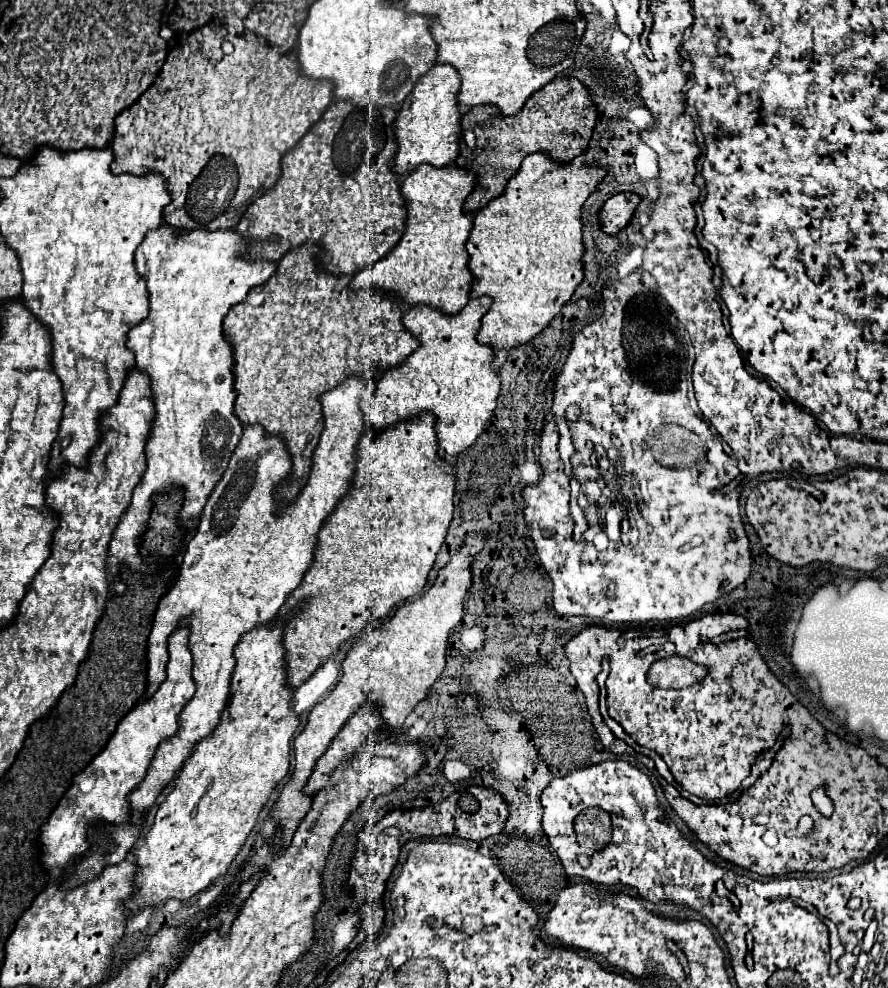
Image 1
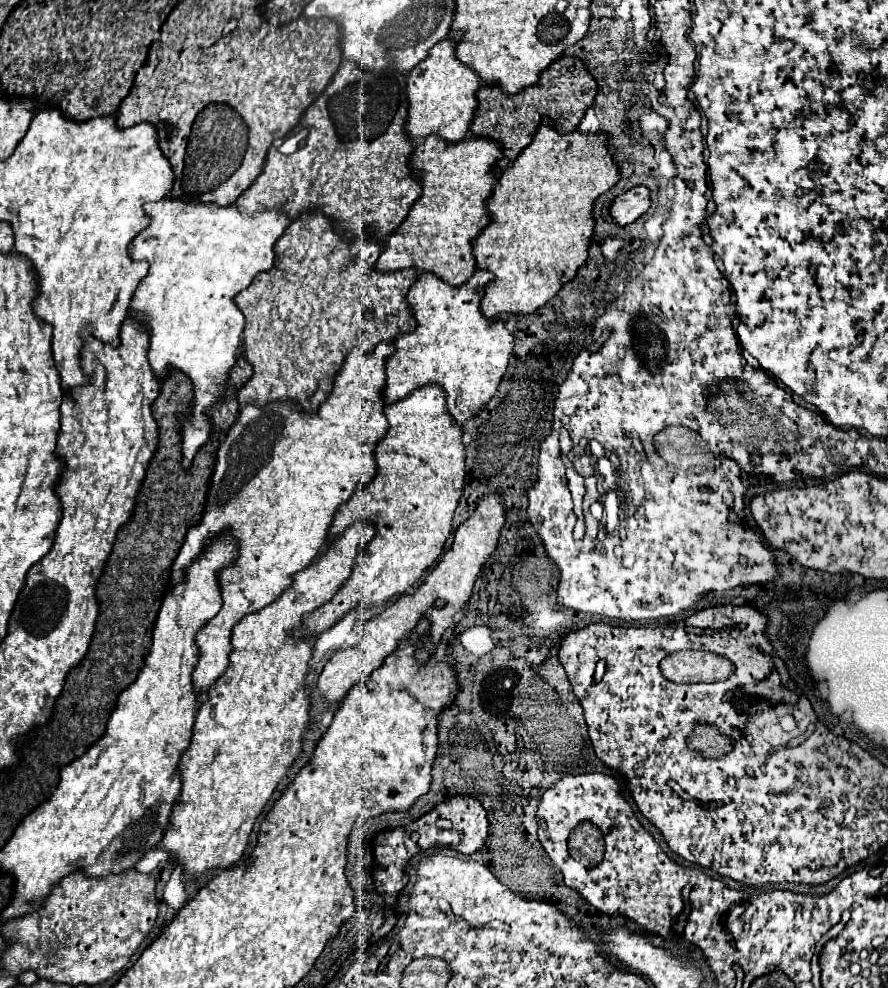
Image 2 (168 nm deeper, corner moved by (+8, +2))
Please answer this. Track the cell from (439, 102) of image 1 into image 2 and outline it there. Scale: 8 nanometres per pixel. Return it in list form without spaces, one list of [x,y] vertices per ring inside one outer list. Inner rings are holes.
[[[442,39],[436,43],[428,57],[418,63],[408,73],[408,117],[404,123],[404,131],[412,145],[418,145],[424,137],[436,135],[446,143],[464,141],[470,129],[470,121],[476,109],[476,89],[480,87],[480,79],[472,69],[462,65],[454,57],[454,43],[450,39]]]

